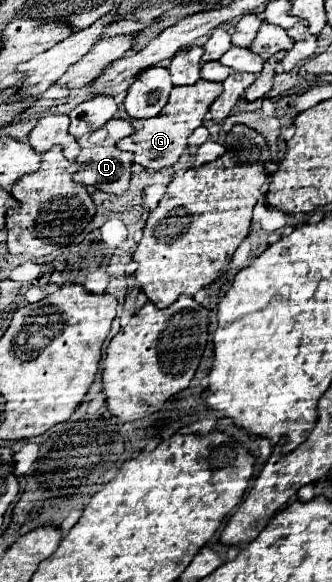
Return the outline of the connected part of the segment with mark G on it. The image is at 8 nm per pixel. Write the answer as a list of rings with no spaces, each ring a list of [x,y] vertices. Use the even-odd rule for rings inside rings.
[[[199,80],[193,86],[173,86],[171,98],[167,106],[163,106],[161,114],[141,120],[139,126],[135,126],[135,132],[119,142],[119,150],[131,150],[135,154],[135,162],[141,164],[143,168],[151,170],[161,170],[173,166],[179,156],[187,148],[187,136],[203,124],[203,116],[207,114],[211,102],[223,92],[221,82],[209,82],[209,80]]]

